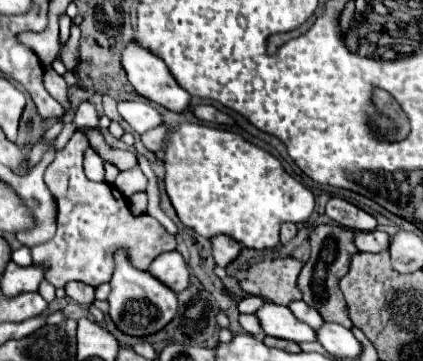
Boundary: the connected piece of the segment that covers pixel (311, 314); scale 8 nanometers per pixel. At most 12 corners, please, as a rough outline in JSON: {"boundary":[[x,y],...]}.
{"boundary":[[304,300],[288,304],[298,320],[316,330],[320,322],[318,310],[308,306]]}

